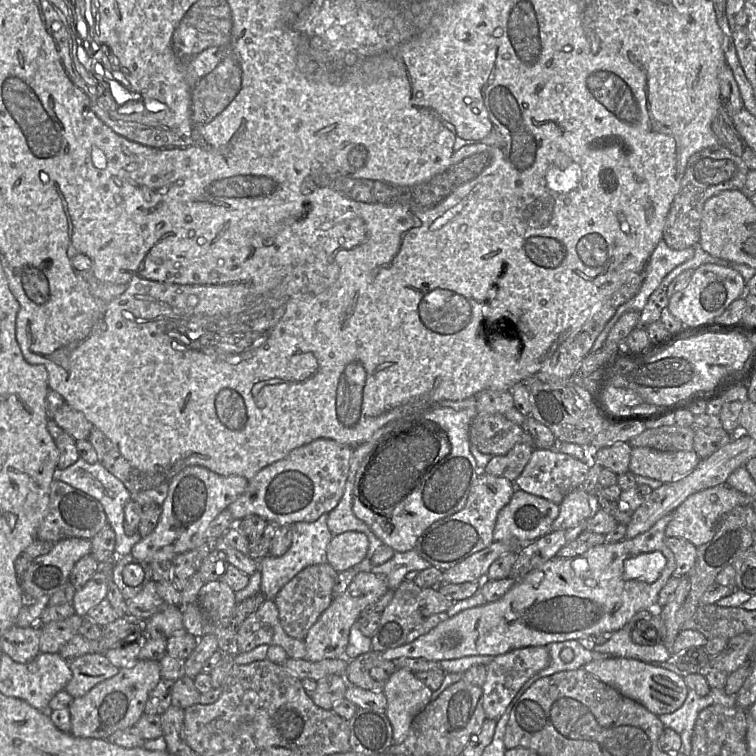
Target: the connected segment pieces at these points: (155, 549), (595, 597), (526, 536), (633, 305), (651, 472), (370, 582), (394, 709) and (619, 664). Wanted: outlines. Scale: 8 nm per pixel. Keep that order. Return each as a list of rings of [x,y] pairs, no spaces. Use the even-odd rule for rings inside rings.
[[[197,465],[185,467],[169,479],[156,527],[132,547],[130,555],[146,563],[172,561],[177,555],[206,543],[210,523],[243,494],[247,486],[248,480],[241,476],[222,476]]]
[[[670,514],[665,515],[660,520],[658,520],[648,531],[632,538],[625,538],[619,542],[615,543],[604,543],[590,548],[585,553],[575,557],[575,558],[563,558],[555,556],[540,566],[534,568],[528,572],[523,578],[516,580],[515,584],[507,591],[507,593],[500,599],[486,603],[481,606],[472,607],[461,611],[453,617],[449,617],[447,620],[440,622],[436,627],[430,630],[427,634],[422,635],[415,639],[409,644],[404,644],[394,649],[389,649],[381,653],[381,657],[387,661],[396,661],[398,659],[405,658],[425,658],[430,661],[440,662],[442,660],[453,660],[462,658],[465,656],[476,656],[476,655],[488,655],[497,656],[504,654],[508,651],[528,647],[528,646],[547,646],[552,642],[561,642],[566,640],[580,640],[581,638],[588,635],[595,635],[596,633],[612,633],[628,625],[629,621],[633,616],[642,609],[656,609],[658,602],[658,595],[663,586],[668,582],[670,577],[672,577],[674,569],[676,568],[675,555],[668,548],[665,543],[667,538],[665,530],[668,522],[670,521]],[[581,558],[587,560],[588,569],[587,570],[575,570],[572,563],[575,559]]]
[[[516,489],[510,502],[498,513],[493,540],[531,543],[552,531],[559,512],[558,504]]]
[[[661,239],[645,265],[644,280],[639,292],[634,298],[617,308],[614,316],[595,340],[590,352],[596,352],[604,345],[609,332],[622,314],[628,311],[641,312],[662,279],[675,267],[691,259],[694,254],[694,247],[673,250],[668,247],[664,239]]]
[[[633,447],[629,471],[662,483],[675,482],[689,474],[700,459],[694,450],[661,451],[650,447]]]
[[[371,571],[357,573],[345,592],[333,598],[329,607],[309,629],[304,638],[306,647],[305,660],[317,662],[344,657],[350,629],[361,616],[362,610],[377,602],[388,590],[388,580],[384,574],[373,573]]]
[[[398,667],[383,688],[387,699],[385,714],[392,726],[393,744],[405,741],[415,716],[432,700],[432,690],[419,680],[412,671]]]
[[[610,657],[594,660],[583,668],[622,695],[637,701],[655,715],[668,714],[679,709],[687,696],[684,676],[666,668],[634,658]]]

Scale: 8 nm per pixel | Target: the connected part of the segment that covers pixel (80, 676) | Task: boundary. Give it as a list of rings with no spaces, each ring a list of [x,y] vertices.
[[[101,653],[81,655],[69,661],[69,665],[72,678],[64,690],[73,698],[84,696],[95,685],[115,676],[119,671],[119,668]]]

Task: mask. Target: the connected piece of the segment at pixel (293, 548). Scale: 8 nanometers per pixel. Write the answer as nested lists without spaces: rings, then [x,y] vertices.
[[[327,514],[321,515],[313,522],[291,524],[290,529],[292,542],[287,552],[280,557],[268,554],[258,561],[258,569],[261,572],[260,591],[268,600],[274,600],[280,589],[306,567],[327,563],[326,550],[333,537],[327,526]]]

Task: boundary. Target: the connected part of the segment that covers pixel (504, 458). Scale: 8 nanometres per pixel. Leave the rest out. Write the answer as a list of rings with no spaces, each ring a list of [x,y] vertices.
[[[516,444],[507,454],[493,456],[483,472],[514,482],[528,463],[533,450],[532,445]]]

